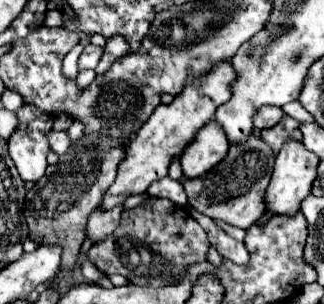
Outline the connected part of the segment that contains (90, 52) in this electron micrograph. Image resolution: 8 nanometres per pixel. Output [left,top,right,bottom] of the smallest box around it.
[79,43,103,69]

